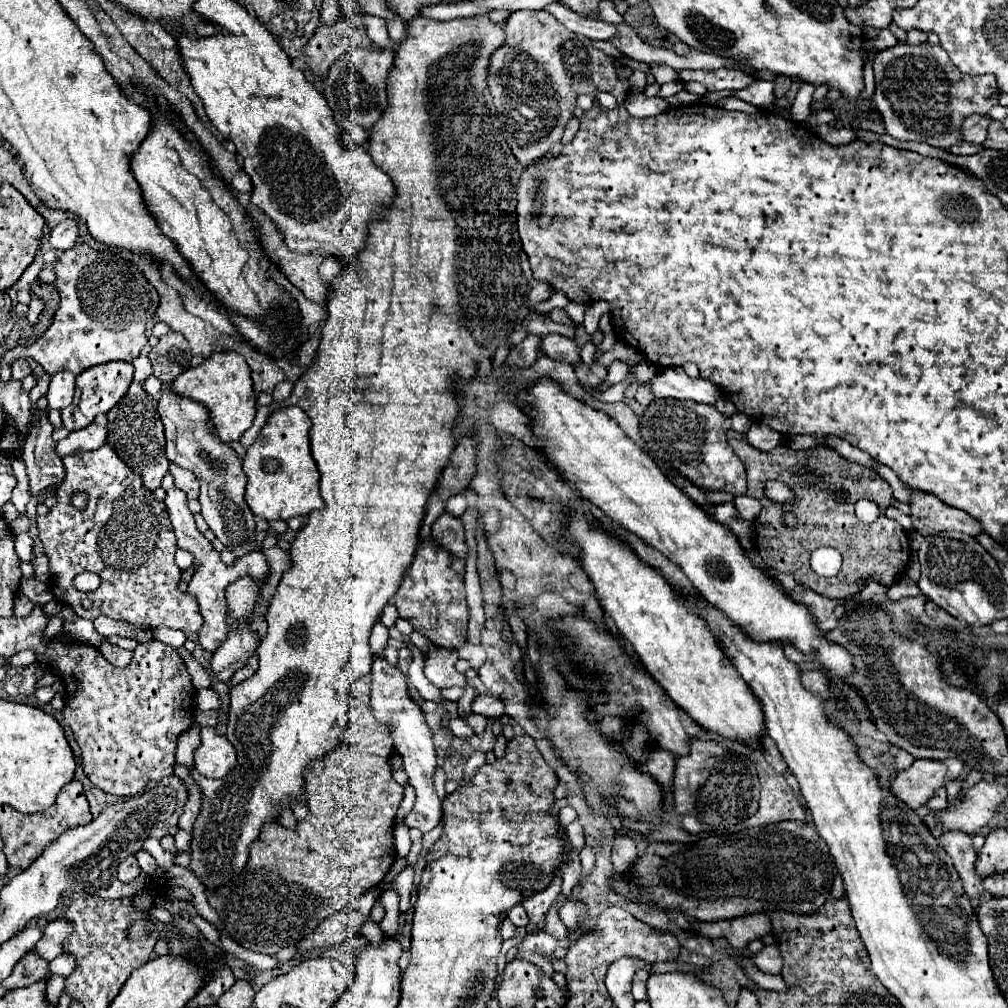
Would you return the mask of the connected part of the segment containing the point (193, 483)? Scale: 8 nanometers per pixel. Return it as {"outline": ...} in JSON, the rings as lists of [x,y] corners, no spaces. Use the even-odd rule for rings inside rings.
{"outline":[[[171,462],[169,474],[175,478],[175,486],[179,490],[183,490],[189,498],[197,498],[199,496],[199,480],[197,480],[197,476],[193,472],[187,472],[187,468],[179,468],[177,464]]]}

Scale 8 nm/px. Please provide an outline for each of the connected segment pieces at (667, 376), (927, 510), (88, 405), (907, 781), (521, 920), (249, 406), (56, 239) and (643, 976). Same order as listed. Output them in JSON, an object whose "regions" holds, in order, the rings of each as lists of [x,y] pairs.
{"regions":[[[[669,366],[667,372],[651,378],[651,390],[657,398],[695,400],[705,404],[713,404],[721,394],[717,384],[711,384],[711,380],[701,380],[701,376],[691,378],[681,366]]],[[[909,488],[911,492],[911,520],[913,520],[913,528],[921,534],[937,534],[937,532],[949,532],[949,530],[959,530],[965,534],[979,534],[983,532],[979,522],[973,520],[967,512],[957,510],[953,506],[947,506],[945,502],[941,502],[937,496],[929,494],[929,492],[917,492],[915,488]]],[[[113,360],[95,368],[87,368],[77,376],[77,386],[75,386],[75,400],[71,404],[71,408],[61,410],[61,418],[63,418],[63,426],[73,432],[79,428],[85,428],[93,422],[93,418],[97,414],[107,414],[125,394],[127,388],[133,382],[133,364],[131,362],[123,362],[123,360]]],[[[915,760],[907,770],[901,770],[893,780],[891,780],[891,786],[889,790],[901,800],[905,802],[909,808],[917,810],[919,806],[927,804],[929,798],[933,798],[935,790],[937,788],[943,788],[947,786],[951,780],[957,780],[963,772],[963,762],[961,760]]],[[[517,904],[515,908],[509,910],[507,918],[509,918],[515,926],[527,926],[527,924],[529,924],[529,920],[527,920],[527,912],[523,912],[523,906],[519,906],[519,904]]],[[[217,352],[211,354],[203,364],[193,366],[179,374],[169,388],[181,396],[203,404],[209,410],[209,428],[219,436],[219,440],[233,442],[239,440],[241,434],[253,424],[257,412],[257,400],[251,382],[251,370],[245,358],[237,352]]],[[[63,220],[49,232],[49,246],[55,250],[69,250],[77,240],[77,222]]],[[[639,970],[635,976],[633,976],[633,998],[635,1000],[645,1000],[647,994],[645,994],[645,982],[649,978],[649,972],[645,970]]]]}

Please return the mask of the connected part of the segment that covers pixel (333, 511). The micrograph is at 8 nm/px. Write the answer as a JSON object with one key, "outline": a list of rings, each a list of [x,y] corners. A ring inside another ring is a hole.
{"outline":[[[415,16],[415,18],[413,18],[413,20],[411,20],[411,22],[409,22],[409,26],[407,26],[407,40],[405,40],[405,42],[403,42],[403,44],[401,44],[401,46],[399,46],[399,50],[397,50],[397,56],[395,56],[395,64],[393,64],[393,70],[391,70],[391,74],[389,74],[389,80],[387,80],[387,86],[389,86],[389,108],[387,108],[387,110],[385,110],[385,112],[383,112],[383,116],[381,116],[381,120],[379,120],[379,122],[377,122],[377,124],[375,124],[375,126],[373,126],[373,128],[371,128],[371,132],[369,132],[369,154],[371,154],[371,158],[373,158],[373,162],[375,162],[375,164],[377,164],[377,166],[379,166],[379,168],[381,168],[381,170],[383,170],[383,172],[385,172],[385,174],[387,174],[387,176],[389,176],[389,178],[391,178],[391,180],[393,180],[393,184],[395,184],[395,190],[397,190],[397,198],[395,198],[395,202],[393,202],[393,206],[391,206],[391,210],[389,210],[389,212],[387,212],[387,214],[385,214],[385,216],[383,216],[383,220],[379,220],[379,222],[373,222],[373,224],[371,224],[371,228],[369,228],[369,238],[367,238],[367,246],[365,246],[365,248],[363,248],[363,252],[361,252],[361,254],[359,254],[359,256],[357,256],[357,258],[355,258],[355,262],[353,262],[353,268],[351,268],[351,266],[349,266],[349,268],[345,268],[345,270],[343,270],[343,272],[341,272],[341,274],[339,274],[339,278],[337,278],[337,282],[335,282],[335,284],[333,284],[333,294],[331,294],[331,300],[329,300],[329,302],[327,302],[327,312],[329,312],[329,318],[327,318],[327,324],[325,324],[325,328],[323,328],[323,338],[321,338],[321,344],[319,344],[319,350],[317,350],[317,356],[315,356],[315,364],[313,364],[313,366],[311,366],[311,368],[309,368],[309,370],[307,370],[307,372],[305,372],[305,374],[303,374],[303,376],[301,376],[301,378],[299,378],[299,382],[297,382],[297,384],[295,384],[295,388],[293,388],[293,392],[291,392],[291,396],[289,396],[289,398],[287,398],[287,400],[285,400],[285,402],[287,402],[287,404],[289,404],[289,406],[299,406],[299,408],[303,408],[303,410],[305,410],[305,412],[307,412],[307,416],[309,416],[309,418],[311,418],[311,422],[313,422],[313,426],[311,426],[311,430],[309,430],[309,438],[311,438],[311,452],[313,452],[313,458],[315,458],[315,462],[317,462],[317,468],[319,468],[319,472],[321,472],[321,496],[323,496],[323,500],[325,500],[325,508],[321,508],[321,510],[315,510],[315,512],[311,512],[311,514],[309,514],[309,516],[307,516],[307,520],[305,520],[305,524],[303,524],[303,528],[301,528],[301,530],[299,530],[299,532],[297,532],[297,536],[295,536],[295,540],[293,540],[293,542],[291,542],[291,548],[289,548],[289,554],[291,554],[291,562],[293,562],[293,566],[291,566],[291,568],[289,568],[289,570],[287,570],[287,572],[285,572],[285,574],[283,574],[283,576],[281,576],[281,582],[279,582],[279,586],[277,586],[277,592],[275,592],[275,596],[273,596],[273,600],[271,600],[271,604],[269,604],[269,610],[267,610],[267,614],[265,614],[265,620],[267,620],[267,626],[269,626],[269,630],[267,630],[267,636],[265,636],[265,638],[263,638],[263,642],[261,642],[261,644],[259,644],[259,648],[257,648],[257,656],[259,656],[259,668],[257,668],[257,672],[255,672],[255,674],[253,674],[253,676],[251,676],[251,678],[247,678],[247,680],[243,680],[243,682],[239,682],[239,684],[237,684],[237,686],[233,686],[233,688],[231,688],[231,694],[229,694],[229,716],[227,716],[227,728],[225,728],[225,736],[227,736],[227,740],[229,740],[229,742],[231,742],[231,744],[233,744],[233,746],[235,746],[235,748],[237,748],[237,764],[235,764],[235,768],[233,768],[233,770],[231,770],[231,772],[229,772],[229,774],[227,774],[227,776],[225,776],[225,778],[219,778],[219,780],[209,780],[209,778],[205,778],[205,776],[199,776],[199,773],[198,773],[198,772],[197,772],[197,770],[196,770],[196,769],[195,769],[195,767],[194,767],[194,761],[193,761],[193,756],[194,756],[194,752],[195,752],[195,750],[196,750],[196,749],[197,749],[197,748],[198,748],[198,747],[199,747],[199,744],[200,744],[200,734],[199,734],[199,733],[200,733],[200,730],[201,730],[201,729],[200,729],[200,728],[199,728],[199,727],[194,727],[194,726],[193,726],[193,727],[191,727],[191,728],[190,728],[190,729],[189,729],[189,730],[187,730],[187,731],[186,731],[186,732],[184,732],[184,733],[183,733],[183,734],[182,734],[182,735],[181,735],[181,736],[180,736],[180,737],[179,737],[179,739],[178,739],[178,741],[177,741],[177,749],[176,749],[176,755],[175,755],[175,758],[176,758],[176,762],[178,762],[178,763],[180,763],[180,764],[182,764],[182,765],[185,765],[185,766],[186,766],[186,767],[188,767],[188,768],[189,768],[189,769],[190,769],[190,773],[191,773],[191,778],[193,778],[193,780],[195,780],[195,782],[197,782],[197,786],[199,786],[199,788],[201,788],[201,810],[199,810],[199,816],[197,816],[197,818],[195,818],[195,824],[193,824],[193,830],[191,830],[191,836],[193,836],[193,840],[191,840],[191,852],[189,852],[189,854],[191,854],[191,864],[189,864],[189,870],[191,870],[191,872],[193,872],[193,874],[195,874],[195,876],[197,876],[197,878],[199,878],[199,880],[201,880],[201,882],[203,882],[203,884],[205,884],[205,886],[207,886],[207,888],[209,888],[209,890],[215,890],[215,888],[223,888],[223,884],[227,884],[227,880],[233,880],[233,878],[235,878],[235,876],[239,876],[239,874],[241,874],[241,872],[243,872],[243,870],[245,870],[245,868],[247,868],[247,860],[249,860],[249,844],[251,844],[251,842],[255,842],[255,840],[257,840],[257,838],[259,838],[259,832],[261,832],[261,830],[263,830],[263,826],[267,826],[267,824],[271,824],[271,822],[277,822],[277,820],[279,820],[279,814],[281,814],[281,812],[283,812],[283,810],[293,810],[293,804],[295,804],[295,802],[299,802],[299,804],[303,804],[303,806],[305,806],[305,804],[307,804],[307,798],[305,798],[305,796],[307,796],[307,792],[305,792],[305,784],[303,784],[303,772],[307,772],[307,764],[311,764],[311,760],[321,760],[321,758],[323,758],[323,756],[325,756],[325,754],[327,754],[327,752],[329,752],[329,750],[331,750],[331,748],[337,748],[337,746],[339,746],[339,740],[341,740],[341,738],[343,738],[343,732],[345,732],[345,728],[347,728],[347,720],[349,720],[349,718],[347,718],[347,712],[349,712],[349,708],[347,708],[347,692],[349,692],[349,686],[351,686],[351,684],[353,684],[353,682],[355,682],[355,680],[359,680],[359,678],[361,678],[361,676],[367,676],[367,674],[369,674],[369,672],[371,672],[371,664],[373,664],[373,654],[371,654],[371,650],[369,650],[369,634],[371,634],[371,628],[373,628],[373,624],[375,624],[375,622],[377,622],[377,618],[379,618],[379,614],[381,614],[381,610],[383,610],[383,606],[385,606],[385,604],[387,604],[387,602],[389,602],[389,600],[391,600],[391,598],[393,598],[393,594],[395,594],[395,592],[397,592],[397,588],[399,588],[399,584],[401,584],[401,578],[403,578],[403,572],[405,572],[405,568],[407,568],[407,566],[409,566],[409,564],[411,564],[411,560],[413,560],[413,556],[415,556],[415,550],[417,550],[417,546],[419,546],[419,538],[417,538],[417,532],[419,532],[419,528],[421,528],[421,520],[423,520],[423,514],[425,514],[425,506],[427,506],[427,500],[429,500],[429,496],[431,496],[431,492],[433,492],[433,488],[435,488],[435,484],[437,484],[437,480],[439,480],[439,476],[441,476],[441,470],[443,470],[443,468],[445,468],[445,464],[447,464],[447,460],[449,460],[449,454],[451,454],[451,452],[453,452],[453,448],[455,448],[455,438],[453,438],[453,422],[455,422],[455,418],[457,418],[457,414],[459,414],[459,404],[457,404],[457,398],[455,398],[455,394],[457,394],[457,392],[455,392],[455,388],[453,388],[453,378],[457,378],[457,376],[463,376],[463,378],[471,378],[471,376],[473,376],[473,372],[475,372],[475,368],[477,368],[477,364],[479,364],[479,362],[481,362],[481,360],[483,360],[483,358],[491,358],[491,356],[493,356],[493,354],[495,354],[495,350],[497,350],[497,346],[499,346],[499,344],[501,344],[501,342],[505,342],[505,340],[507,340],[507,338],[509,338],[509,334],[511,334],[511,332],[513,332],[513,330],[515,330],[515,328],[517,328],[517,326],[519,326],[519,324],[521,324],[521,320],[523,320],[523,318],[525,318],[525,316],[527,316],[527,314],[529,314],[529,312],[531,312],[531,310],[533,310],[533,308],[535,308],[535,306],[537,306],[537,304],[541,304],[541,302],[547,302],[547,300],[549,300],[549,298],[551,298],[551,286],[549,286],[549,284],[547,284],[547,282],[543,282],[543,280],[535,280],[535,278],[533,278],[533,272],[531,272],[531,268],[529,268],[529,260],[527,260],[527,254],[525,254],[525,252],[523,252],[523,248],[521,248],[521,240],[519,240],[519,232],[517,232],[517,224],[515,224],[515,216],[517,216],[517,214],[515,214],[515,200],[517,200],[517,182],[519,182],[519,162],[517,162],[517,160],[515,160],[515,156],[513,156],[513,152],[511,152],[511,148],[509,148],[509,146],[507,146],[507,142],[505,142],[505,136],[503,136],[503,134],[501,134],[501,132],[503,132],[503,130],[501,130],[501,124],[499,124],[499,122],[497,122],[497,120],[495,120],[495,116],[493,116],[493,114],[495,114],[495,106],[493,106],[493,98],[491,98],[491,94],[489,94],[489,88],[487,88],[487,70],[489,70],[489,58],[491,58],[491,54],[493,54],[493,52],[495,52],[495,48],[499,48],[499,46],[501,46],[501,44],[503,44],[503,40],[505,40],[505,32],[503,32],[503,30],[501,30],[501,28],[497,28],[497,26],[493,26],[493,24],[489,24],[489,22],[487,22],[487,32],[485,32],[485,28],[483,28],[483,26],[485,26],[485,24],[481,24],[481,26],[479,26],[479,20],[483,20],[483,22],[487,22],[487,16],[473,16],[473,18],[457,18],[457,20],[453,20],[453,22],[435,22],[435,20],[429,20],[429,18],[423,18],[423,16]],[[457,210],[459,210],[459,212],[463,212],[463,210],[465,210],[465,212],[467,212],[467,220],[455,220],[455,218],[453,218],[453,214],[451,214],[451,212],[457,212]]]}

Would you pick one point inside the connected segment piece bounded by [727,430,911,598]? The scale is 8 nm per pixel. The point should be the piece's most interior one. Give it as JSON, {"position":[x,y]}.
{"position":[880,550]}

